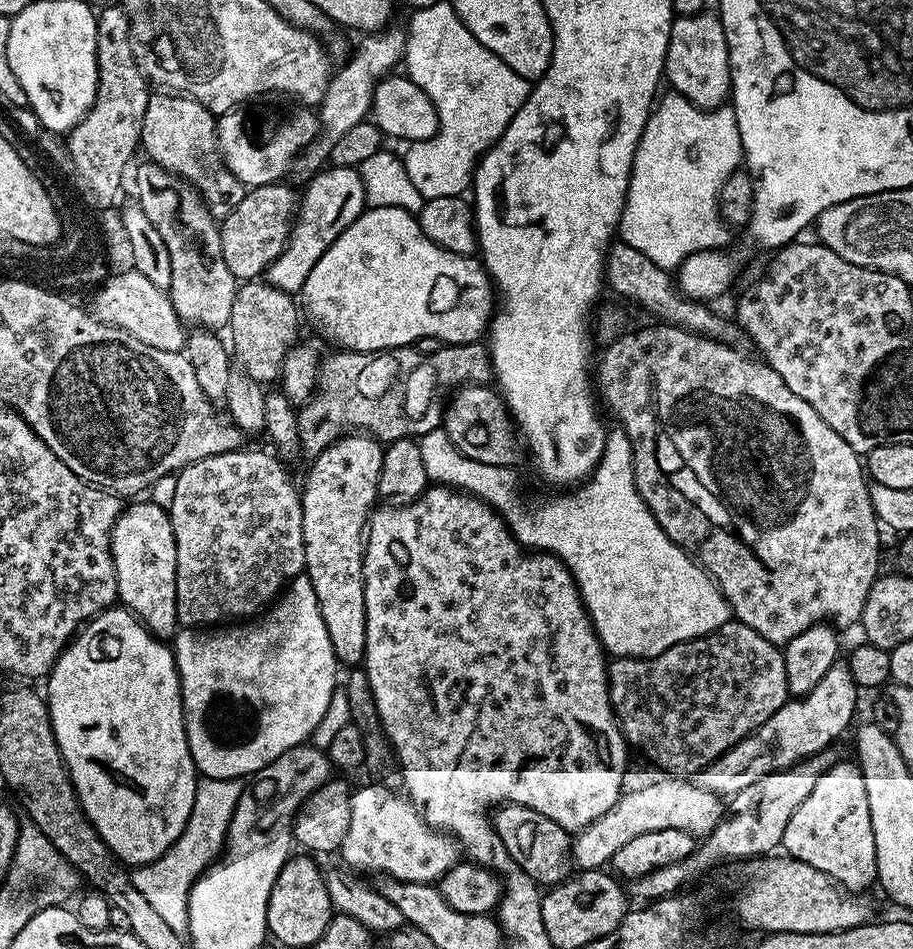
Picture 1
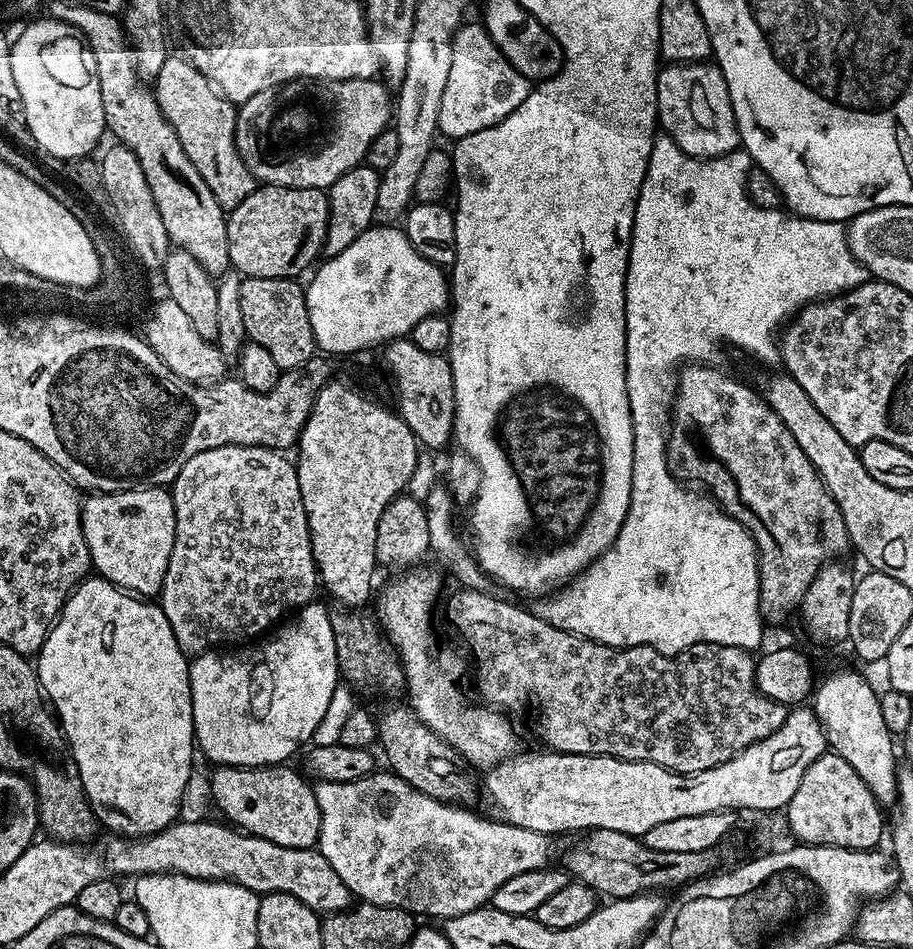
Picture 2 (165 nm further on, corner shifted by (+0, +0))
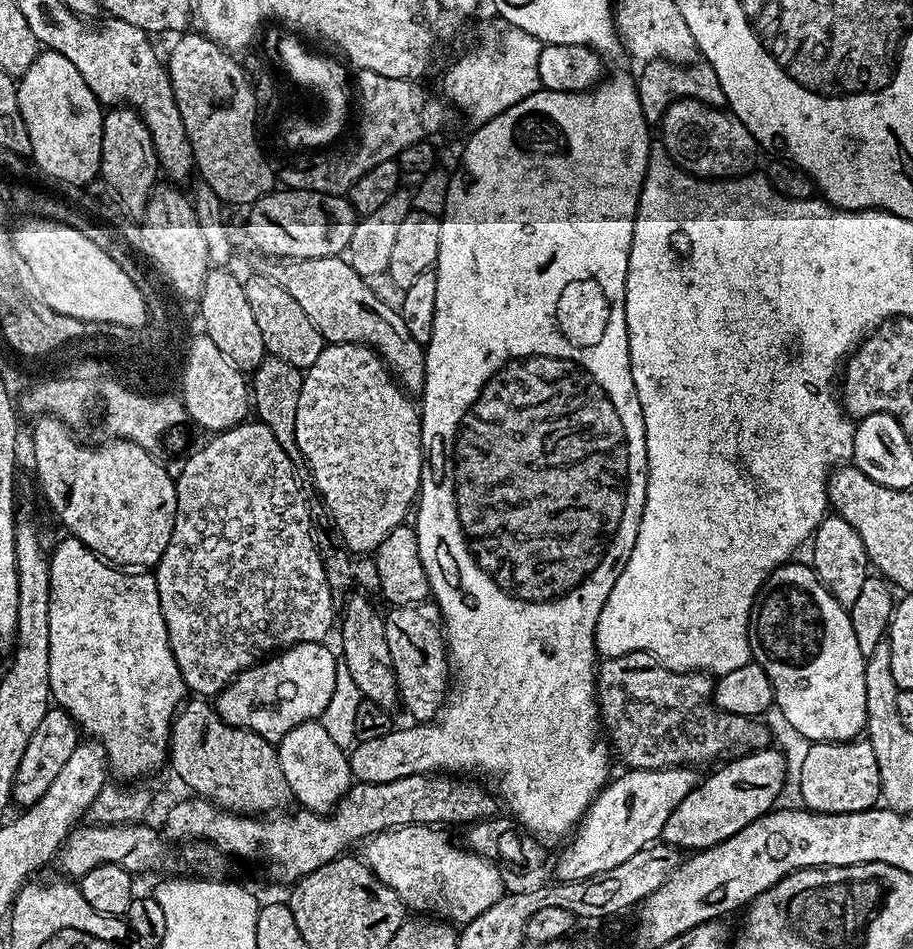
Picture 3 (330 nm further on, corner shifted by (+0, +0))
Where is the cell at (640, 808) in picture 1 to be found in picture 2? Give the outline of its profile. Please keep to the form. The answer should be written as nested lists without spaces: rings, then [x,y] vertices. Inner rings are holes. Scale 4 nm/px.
[[[373,771],[371,776],[360,780],[315,785],[322,814],[317,849],[357,901],[401,908],[417,917],[470,914],[470,910],[485,907],[498,886],[510,882],[514,874],[526,874],[526,870],[538,870],[549,863],[553,841],[541,832],[519,828],[496,818],[487,820],[484,816],[475,816],[467,812],[467,807],[444,804],[422,794],[391,771],[380,771]]]

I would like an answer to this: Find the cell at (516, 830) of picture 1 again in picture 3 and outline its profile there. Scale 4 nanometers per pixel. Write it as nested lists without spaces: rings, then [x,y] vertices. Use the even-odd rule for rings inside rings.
[[[352,594],[347,597],[348,605],[344,608],[344,621],[341,624],[339,621],[338,624],[338,632],[340,628],[338,652],[346,662],[347,668],[350,669],[354,682],[358,682],[361,697],[392,710],[397,707],[398,693],[394,666],[390,658],[390,646],[386,646],[384,616],[364,596],[367,595]]]

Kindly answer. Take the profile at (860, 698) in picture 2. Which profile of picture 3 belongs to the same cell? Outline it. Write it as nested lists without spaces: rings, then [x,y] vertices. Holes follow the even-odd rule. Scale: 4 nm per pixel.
[[[789,562],[781,564],[764,581],[764,585],[760,588],[760,594],[756,597],[756,603],[753,607],[751,617],[748,622],[748,646],[750,656],[755,663],[760,664],[767,672],[767,677],[772,682],[774,695],[774,704],[784,715],[784,720],[797,732],[800,736],[805,736],[808,742],[843,742],[846,740],[857,739],[867,729],[868,714],[866,712],[866,678],[864,677],[864,661],[865,656],[862,650],[858,650],[858,638],[854,638],[854,626],[852,625],[852,617],[849,609],[843,608],[836,599],[830,594],[830,590],[826,590],[826,586],[822,586],[822,582],[816,577],[816,572],[807,563],[796,564],[797,562]]]

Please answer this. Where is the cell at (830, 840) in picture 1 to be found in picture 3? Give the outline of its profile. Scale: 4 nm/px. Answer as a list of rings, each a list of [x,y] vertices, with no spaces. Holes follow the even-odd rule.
[[[867,739],[843,742],[812,742],[800,760],[800,796],[809,812],[865,812],[881,803],[878,762]]]

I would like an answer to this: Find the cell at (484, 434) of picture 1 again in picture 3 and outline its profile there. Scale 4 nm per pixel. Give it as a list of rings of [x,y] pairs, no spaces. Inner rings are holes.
[[[344,256],[314,258],[313,260],[290,260],[283,265],[278,279],[286,294],[302,306],[306,318],[322,334],[328,344],[364,344],[379,352],[389,372],[409,393],[416,394],[424,387],[426,362],[425,345],[410,338],[406,322],[399,311],[388,304],[371,288],[365,277],[358,275]]]

